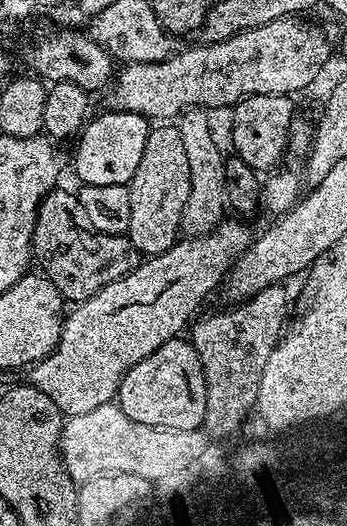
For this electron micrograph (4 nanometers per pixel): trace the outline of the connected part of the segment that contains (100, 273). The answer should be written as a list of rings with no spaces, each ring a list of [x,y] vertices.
[[[55,188],[42,198],[34,225],[32,254],[42,261],[44,277],[62,293],[63,299],[77,304],[96,296],[100,288],[128,276],[128,272],[137,268],[140,255],[126,234],[105,234],[87,228],[81,221],[78,223],[70,215],[76,210],[72,194],[62,189]]]

